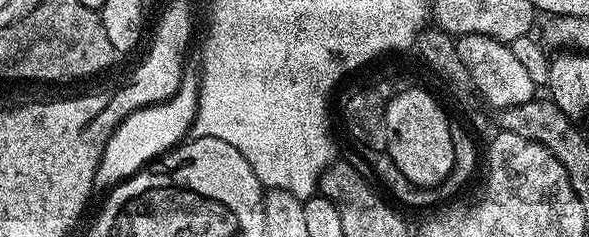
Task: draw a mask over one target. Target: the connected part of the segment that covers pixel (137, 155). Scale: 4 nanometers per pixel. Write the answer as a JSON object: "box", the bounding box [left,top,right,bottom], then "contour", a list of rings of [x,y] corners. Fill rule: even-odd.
{"box":[93,39,203,192],"contour":[[[193,39],[188,43],[183,54],[181,85],[178,86],[174,97],[133,112],[114,131],[102,151],[101,161],[94,174],[93,189],[96,192],[103,190],[106,192],[118,186],[148,163],[178,146],[188,136],[199,108],[199,80],[203,70],[203,59],[203,44],[200,40]]]}

